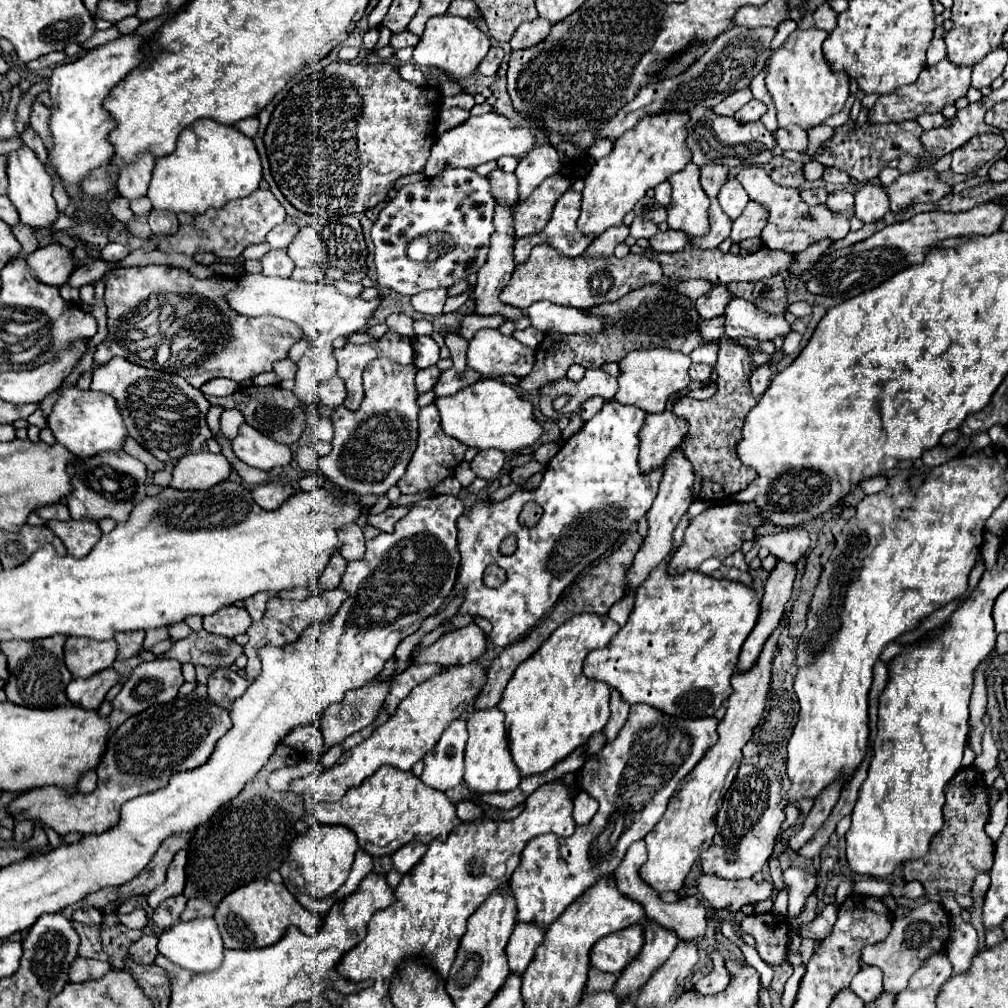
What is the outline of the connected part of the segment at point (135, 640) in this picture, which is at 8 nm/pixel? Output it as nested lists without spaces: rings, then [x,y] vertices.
[[[130,631],[130,633],[120,633],[116,635],[118,643],[118,661],[130,659],[142,651],[144,643],[144,631]]]

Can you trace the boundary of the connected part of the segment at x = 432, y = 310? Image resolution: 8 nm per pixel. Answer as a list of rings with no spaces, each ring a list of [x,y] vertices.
[[[430,289],[430,291],[422,291],[412,297],[414,309],[426,315],[440,315],[444,301],[446,301],[444,289]]]

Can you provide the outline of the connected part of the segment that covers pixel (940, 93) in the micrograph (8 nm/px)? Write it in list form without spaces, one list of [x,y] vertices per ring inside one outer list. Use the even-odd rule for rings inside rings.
[[[942,59],[936,67],[926,67],[916,83],[900,87],[896,95],[882,95],[878,97],[876,105],[868,113],[868,123],[896,123],[896,121],[908,121],[918,119],[924,113],[940,113],[946,105],[954,105],[956,99],[966,97],[970,89],[970,67],[956,67],[948,59]]]

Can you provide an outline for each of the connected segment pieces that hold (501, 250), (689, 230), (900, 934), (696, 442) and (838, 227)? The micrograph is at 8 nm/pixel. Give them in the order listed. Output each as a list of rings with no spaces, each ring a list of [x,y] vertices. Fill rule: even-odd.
[[[496,205],[496,213],[494,213],[494,235],[492,235],[492,251],[488,253],[488,261],[486,265],[480,269],[478,273],[478,283],[476,283],[476,289],[474,289],[474,297],[476,297],[476,303],[474,303],[474,313],[476,315],[504,315],[508,321],[512,321],[516,325],[516,329],[526,329],[530,327],[530,319],[528,315],[524,315],[520,309],[516,307],[510,307],[510,305],[504,305],[498,295],[500,295],[500,287],[506,287],[510,277],[512,277],[512,271],[516,267],[514,259],[512,259],[512,247],[514,247],[514,239],[512,239],[512,209],[510,207],[500,207]]]
[[[688,163],[682,171],[668,177],[672,185],[672,201],[668,205],[670,229],[682,229],[688,237],[708,231],[710,201],[700,187],[700,167]]]
[[[928,901],[928,903],[912,909],[910,915],[906,915],[902,919],[894,919],[892,931],[884,941],[864,947],[862,961],[866,965],[880,967],[884,971],[886,993],[898,995],[902,989],[908,987],[910,977],[920,969],[920,965],[928,957],[932,957],[936,953],[942,953],[948,939],[950,939],[950,917],[946,915],[946,911],[942,909],[940,903]]]
[[[722,337],[716,373],[718,373],[716,379],[718,391],[710,399],[696,401],[684,397],[678,399],[672,409],[678,417],[688,419],[690,423],[690,429],[684,441],[678,445],[678,451],[692,463],[692,471],[694,471],[692,501],[716,501],[736,495],[738,491],[746,489],[748,483],[756,477],[756,473],[750,471],[750,467],[742,465],[736,453],[736,445],[742,439],[744,419],[748,411],[756,405],[756,399],[752,399],[748,387],[748,379],[752,375],[750,351],[740,347],[734,339]]]
[[[744,167],[738,177],[736,177],[742,187],[746,189],[748,197],[754,203],[760,203],[762,207],[768,209],[770,217],[768,217],[768,225],[764,227],[760,239],[768,249],[780,249],[780,251],[790,251],[790,253],[800,253],[804,251],[808,245],[824,239],[824,237],[832,237],[834,241],[842,239],[844,235],[848,235],[850,227],[848,227],[848,219],[832,213],[826,205],[818,205],[818,207],[810,207],[800,199],[798,189],[786,189],[776,185],[768,173],[762,167]]]

